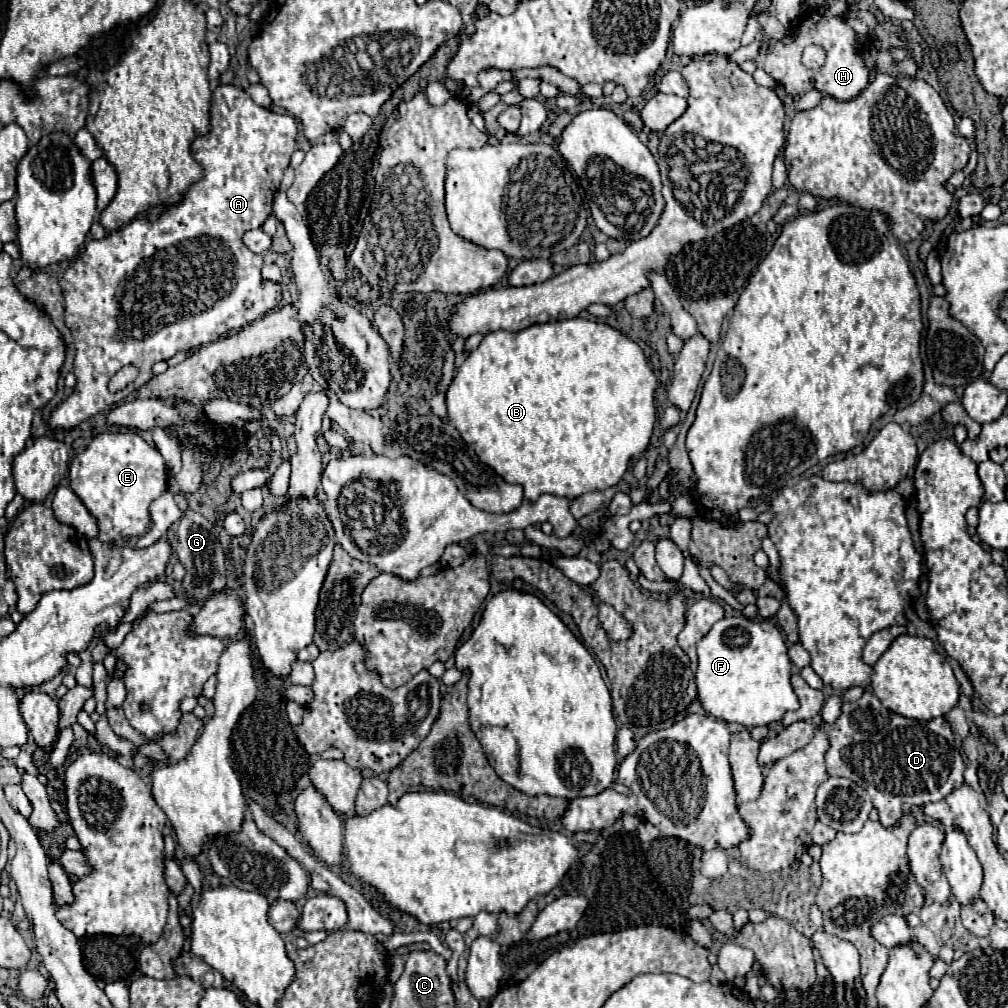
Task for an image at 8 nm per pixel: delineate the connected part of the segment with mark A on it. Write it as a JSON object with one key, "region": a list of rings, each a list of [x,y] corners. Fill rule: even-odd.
{"region":[[[220,84],[214,90],[210,122],[212,132],[198,136],[192,142],[194,156],[206,174],[184,194],[182,202],[168,206],[154,222],[136,218],[102,240],[88,240],[78,258],[64,272],[60,288],[64,296],[64,322],[70,328],[76,346],[76,386],[72,394],[52,412],[52,430],[76,428],[82,420],[118,404],[120,398],[124,400],[152,378],[154,362],[168,360],[176,352],[188,352],[202,344],[214,342],[278,306],[282,298],[280,282],[262,278],[264,258],[248,250],[242,236],[246,230],[262,226],[272,214],[274,192],[280,188],[284,170],[296,150],[298,120],[290,114],[276,114],[254,104],[254,100],[238,86]],[[246,298],[252,298],[252,308],[244,306]],[[128,364],[138,368],[136,382],[116,394],[108,392],[108,380]]]}

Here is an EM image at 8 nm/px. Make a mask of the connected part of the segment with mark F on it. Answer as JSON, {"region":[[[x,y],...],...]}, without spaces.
{"region":[[[728,616],[716,622],[710,632],[696,644],[698,652],[698,670],[696,670],[696,688],[702,708],[724,722],[736,722],[746,728],[768,726],[778,722],[788,710],[798,710],[798,696],[790,686],[790,668],[788,646],[780,630],[768,620],[748,620],[744,616]]]}

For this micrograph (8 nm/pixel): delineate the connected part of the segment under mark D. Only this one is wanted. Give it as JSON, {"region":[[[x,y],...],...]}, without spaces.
{"region":[[[868,690],[854,702],[842,702],[842,714],[834,724],[794,722],[784,726],[776,736],[762,740],[758,764],[764,768],[794,754],[814,738],[816,730],[822,730],[830,742],[826,752],[828,776],[842,776],[862,786],[870,794],[882,826],[894,826],[902,812],[912,806],[938,802],[964,784],[964,760],[954,746],[950,724],[944,718],[930,722],[904,718],[884,708]]]}

